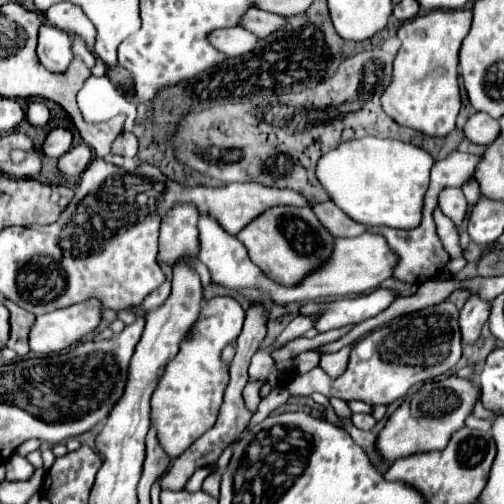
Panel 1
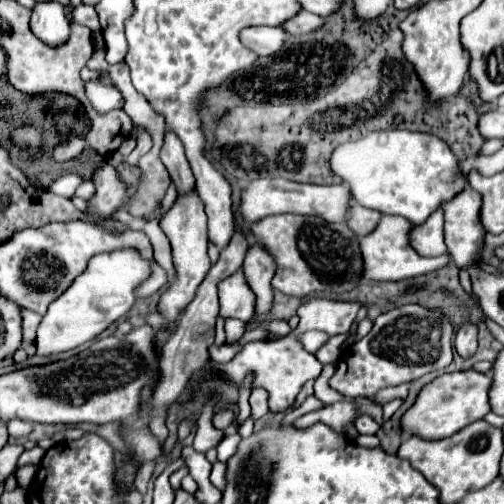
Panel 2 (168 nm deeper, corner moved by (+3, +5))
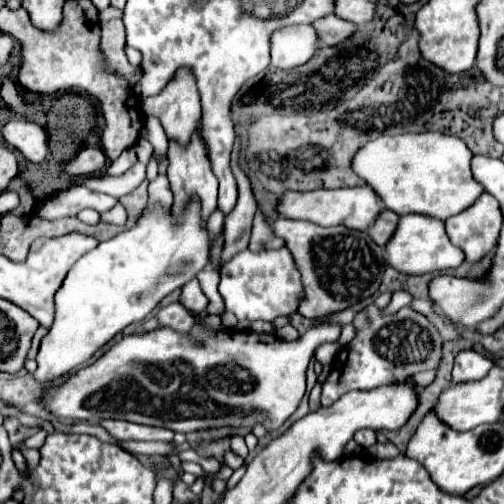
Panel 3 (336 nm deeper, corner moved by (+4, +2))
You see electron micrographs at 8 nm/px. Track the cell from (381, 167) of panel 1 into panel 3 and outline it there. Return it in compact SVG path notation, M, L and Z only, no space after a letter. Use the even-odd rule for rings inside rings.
M425 131L417 135L385 135L369 141L355 155L353 169L377 191L387 209L399 215L423 213L447 219L471 207L485 191L471 175L471 159L471 149L459 137Z

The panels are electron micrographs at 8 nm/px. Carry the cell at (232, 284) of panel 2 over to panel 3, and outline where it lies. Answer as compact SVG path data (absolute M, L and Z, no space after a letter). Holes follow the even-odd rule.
M285 247L261 249L259 253L245 249L231 261L223 263L219 275L219 295L223 297L225 309L235 313L239 321L273 321L279 315L291 315L305 297L301 273L293 261L293 255Z

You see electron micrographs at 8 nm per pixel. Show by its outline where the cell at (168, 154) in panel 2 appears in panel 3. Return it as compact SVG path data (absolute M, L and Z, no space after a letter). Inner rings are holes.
M177 69L175 81L165 85L157 97L145 99L143 113L159 117L169 139L177 139L181 143L189 141L197 117L201 117L197 83L189 69Z

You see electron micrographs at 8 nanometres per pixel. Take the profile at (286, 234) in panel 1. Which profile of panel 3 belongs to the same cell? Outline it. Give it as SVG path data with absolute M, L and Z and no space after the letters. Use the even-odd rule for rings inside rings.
M277 219L273 227L275 235L285 239L287 249L293 253L293 259L303 275L307 295L299 305L299 313L303 317L325 319L363 299L369 299L379 289L385 271L385 251L369 237L367 231L355 231L345 225L321 227L295 219Z

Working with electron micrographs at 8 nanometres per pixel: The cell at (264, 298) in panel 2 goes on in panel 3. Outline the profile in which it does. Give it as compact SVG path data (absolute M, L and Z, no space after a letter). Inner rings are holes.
M257 209L255 221L253 221L253 233L251 233L249 249L251 251L259 251L259 249L279 249L279 247L283 247L281 237L277 237L273 233L271 221L263 215L261 209Z

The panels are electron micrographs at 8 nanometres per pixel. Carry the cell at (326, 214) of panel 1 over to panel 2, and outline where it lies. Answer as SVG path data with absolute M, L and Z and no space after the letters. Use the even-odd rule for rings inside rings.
M352 202L350 210L348 210L348 216L346 216L346 224L350 224L350 230L354 230L354 234L366 236L366 234L370 234L374 230L380 216L382 216L380 212L368 210L368 208Z

